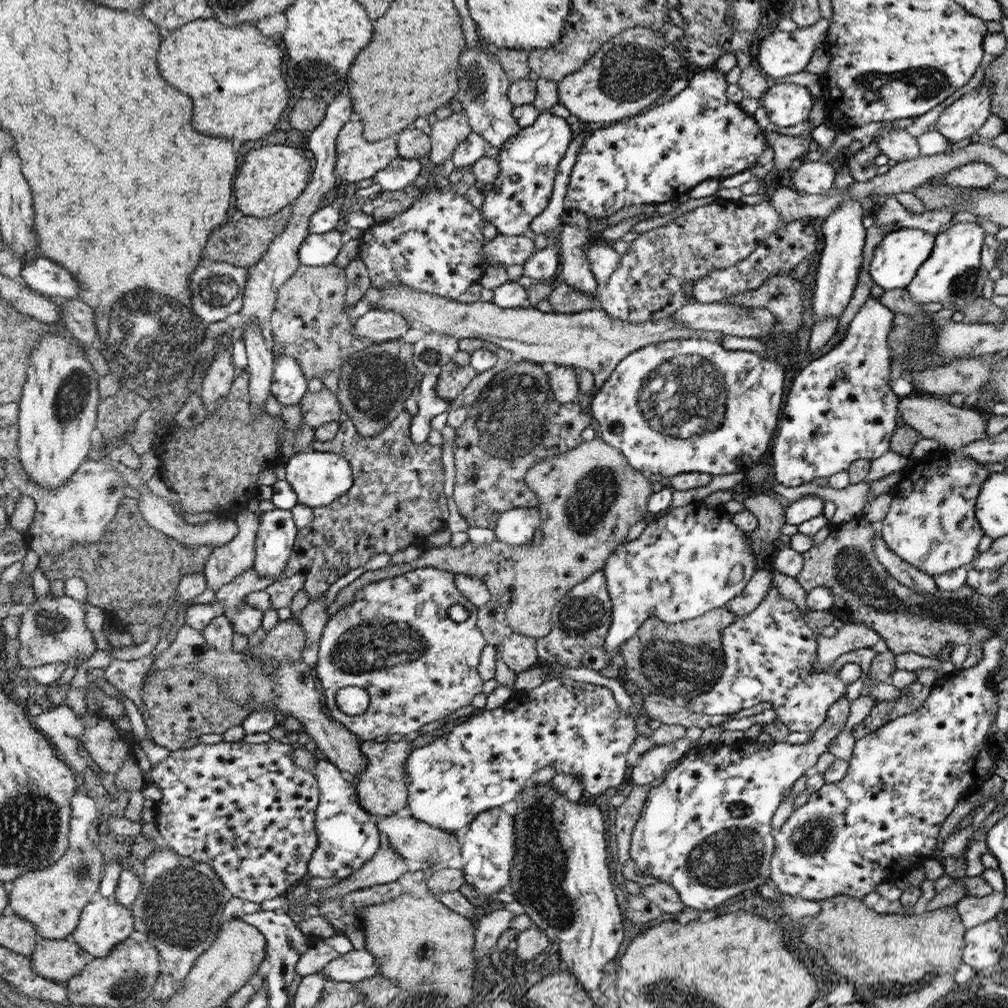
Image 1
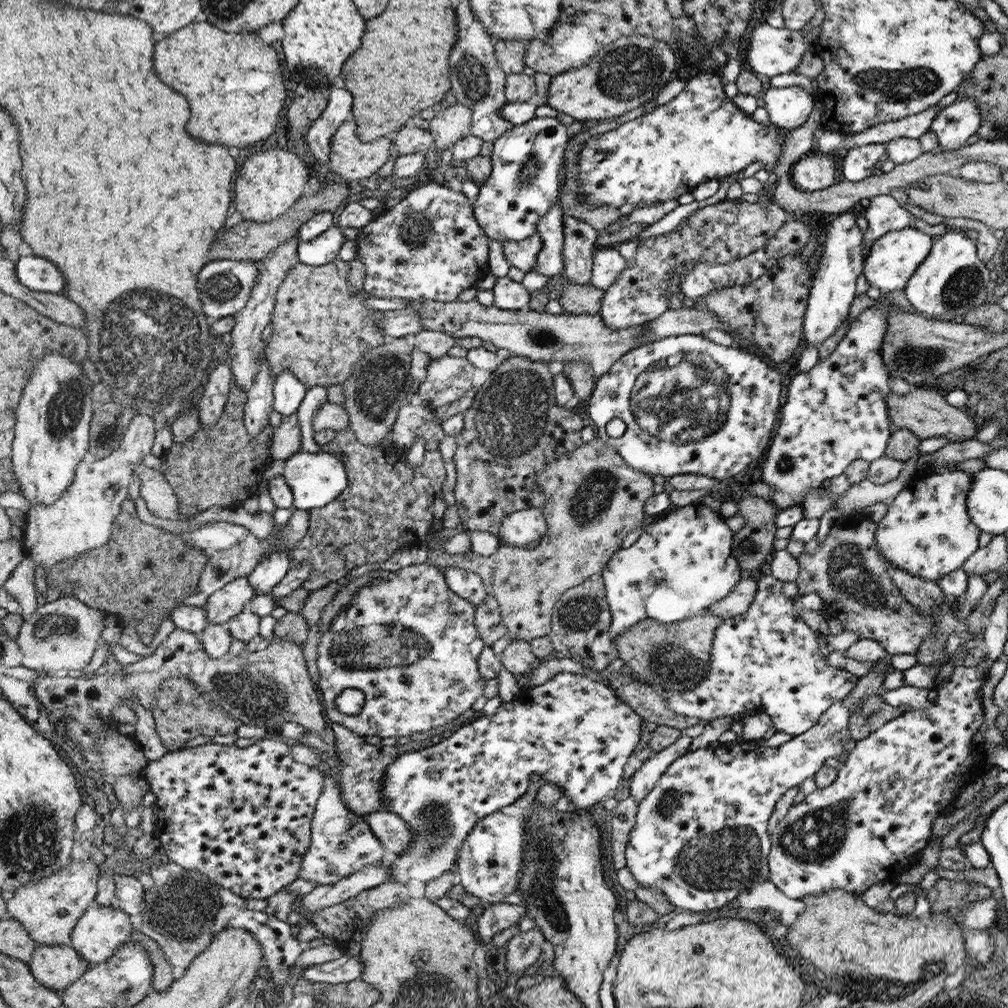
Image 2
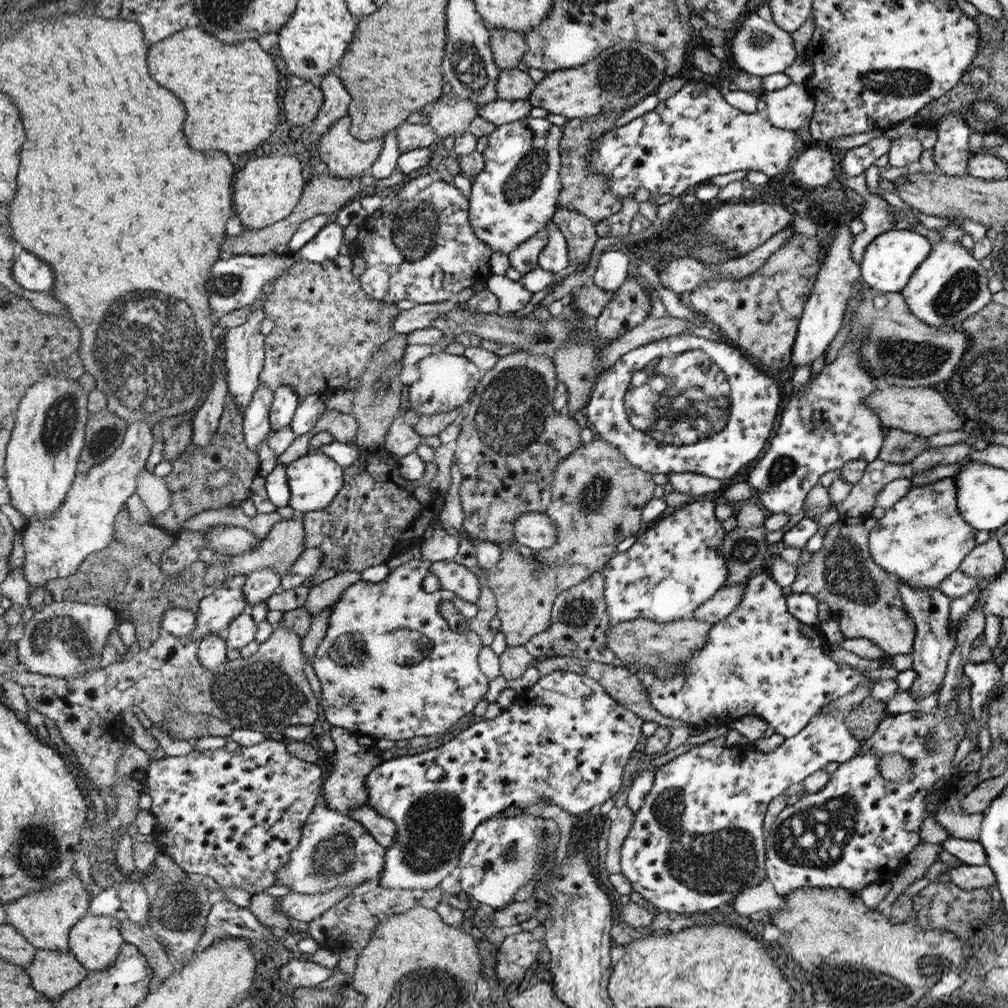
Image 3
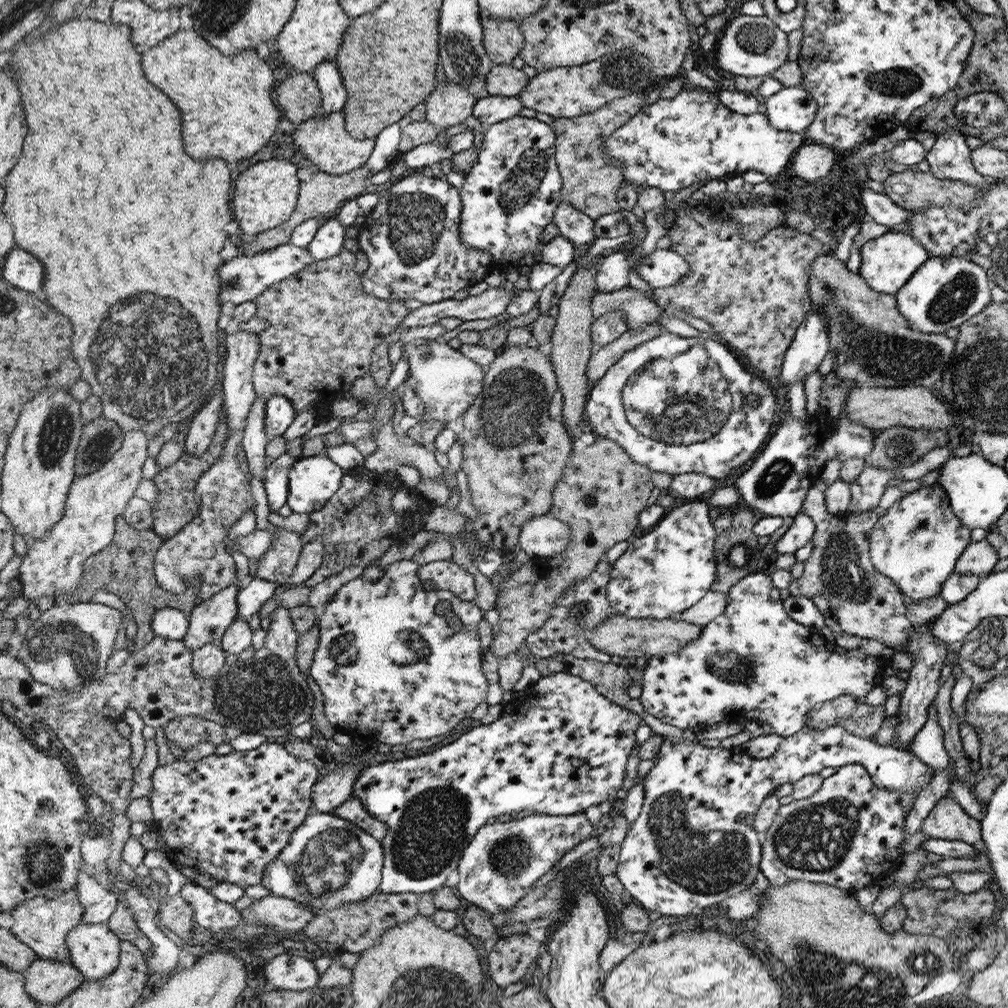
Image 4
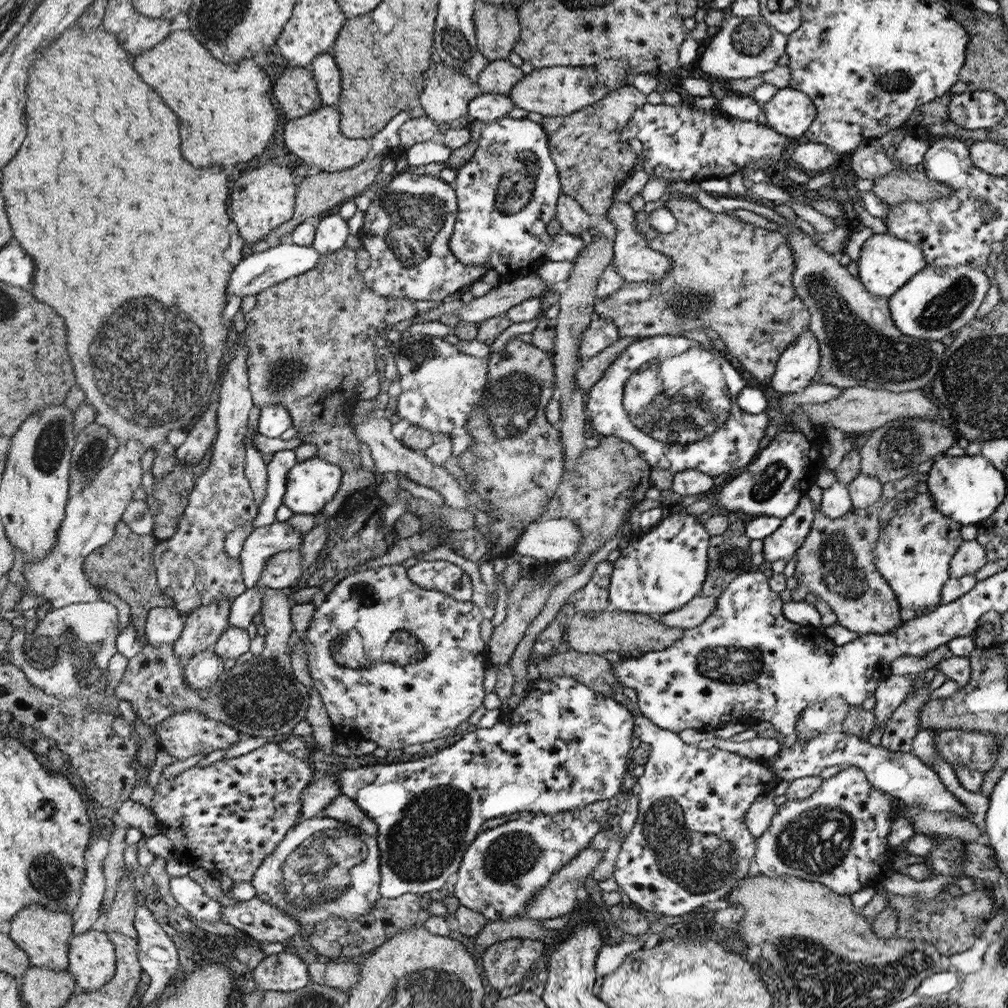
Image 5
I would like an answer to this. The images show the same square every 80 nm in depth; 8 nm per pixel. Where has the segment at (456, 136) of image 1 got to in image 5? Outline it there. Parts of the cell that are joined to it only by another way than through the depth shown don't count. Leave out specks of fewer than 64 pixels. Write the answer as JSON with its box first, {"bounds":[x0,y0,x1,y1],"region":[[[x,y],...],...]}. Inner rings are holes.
{"bounds":[418,66,481,126],"region":[[[450,66],[430,68],[430,80],[426,80],[426,90],[418,96],[425,115],[446,126],[467,111],[469,102],[481,93],[477,83],[468,76],[462,76]]]}

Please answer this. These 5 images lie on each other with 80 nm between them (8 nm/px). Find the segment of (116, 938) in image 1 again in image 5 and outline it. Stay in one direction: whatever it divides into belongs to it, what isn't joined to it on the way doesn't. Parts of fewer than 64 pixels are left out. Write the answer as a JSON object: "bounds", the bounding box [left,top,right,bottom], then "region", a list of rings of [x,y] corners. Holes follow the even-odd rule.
{"bounds":[68,928,116,993],"region":[[[90,928],[76,934],[70,944],[71,964],[68,970],[78,977],[78,992],[95,993],[116,975],[116,945],[106,931]]]}

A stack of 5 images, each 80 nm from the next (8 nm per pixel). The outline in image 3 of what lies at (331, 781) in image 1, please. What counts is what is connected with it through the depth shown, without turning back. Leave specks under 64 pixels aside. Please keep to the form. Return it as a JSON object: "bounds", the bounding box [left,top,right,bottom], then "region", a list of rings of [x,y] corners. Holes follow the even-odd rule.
{"bounds":[278,798,387,894],"region":[[[320,798],[303,828],[300,846],[292,860],[278,874],[278,886],[289,886],[294,893],[318,894],[331,888],[358,886],[381,876],[387,851],[364,825],[346,813],[337,812]]]}

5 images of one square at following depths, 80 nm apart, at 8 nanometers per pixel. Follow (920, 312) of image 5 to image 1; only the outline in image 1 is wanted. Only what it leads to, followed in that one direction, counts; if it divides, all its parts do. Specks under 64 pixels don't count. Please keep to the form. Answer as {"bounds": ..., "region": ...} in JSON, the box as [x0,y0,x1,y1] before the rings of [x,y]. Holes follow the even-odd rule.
{"bounds":[907,222,988,312],"region":[[[959,222],[946,227],[946,231],[936,235],[936,244],[928,260],[918,270],[907,291],[917,304],[954,305],[955,312],[963,312],[969,304],[982,296],[988,270],[982,268],[980,250],[984,244],[984,232],[978,224]]]}

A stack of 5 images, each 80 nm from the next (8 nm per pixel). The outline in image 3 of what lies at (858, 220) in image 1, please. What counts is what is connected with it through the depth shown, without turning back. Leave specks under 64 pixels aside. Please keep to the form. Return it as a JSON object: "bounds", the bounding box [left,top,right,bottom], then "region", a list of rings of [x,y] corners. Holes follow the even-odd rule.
{"bounds":[791,224,861,367],"region":[[[848,224],[838,227],[825,257],[826,261],[821,265],[817,274],[817,281],[809,296],[809,302],[805,305],[805,312],[801,316],[800,328],[791,358],[795,367],[811,365],[816,358],[820,358],[842,327],[848,299],[852,296],[855,288],[854,282],[860,278],[861,273],[860,264],[852,256],[854,240],[856,240],[856,236],[852,236]]]}

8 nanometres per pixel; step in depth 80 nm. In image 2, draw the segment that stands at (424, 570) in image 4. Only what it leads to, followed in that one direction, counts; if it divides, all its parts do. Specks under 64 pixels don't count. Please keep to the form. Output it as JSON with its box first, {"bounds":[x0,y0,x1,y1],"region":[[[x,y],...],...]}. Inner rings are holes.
{"bounds":[440,567,488,605],"region":[[[442,567],[440,569],[445,573],[445,581],[449,588],[458,596],[469,600],[473,605],[482,604],[482,601],[488,596],[485,583],[478,573],[456,567]]]}

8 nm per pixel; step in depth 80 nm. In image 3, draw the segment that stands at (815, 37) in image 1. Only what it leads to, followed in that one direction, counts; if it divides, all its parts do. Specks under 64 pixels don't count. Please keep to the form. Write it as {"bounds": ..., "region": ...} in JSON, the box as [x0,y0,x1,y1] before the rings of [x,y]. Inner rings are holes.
{"bounds":[727,14,797,78],"region":[[[757,14],[748,16],[741,27],[730,35],[730,46],[727,52],[736,70],[762,78],[783,73],[793,64],[797,56],[791,34],[775,26],[774,23],[760,18]]]}

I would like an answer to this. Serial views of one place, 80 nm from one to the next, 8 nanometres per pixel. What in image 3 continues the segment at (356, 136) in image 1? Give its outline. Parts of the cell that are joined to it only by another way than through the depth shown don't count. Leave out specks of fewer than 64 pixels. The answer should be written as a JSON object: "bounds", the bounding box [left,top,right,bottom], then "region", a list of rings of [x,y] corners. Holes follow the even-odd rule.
{"bounds":[310,115,384,179],"region":[[[342,115],[331,124],[330,132],[318,144],[310,145],[313,155],[326,166],[332,177],[356,179],[368,174],[372,163],[378,158],[384,142],[382,139],[360,141],[353,136],[352,120]]]}

